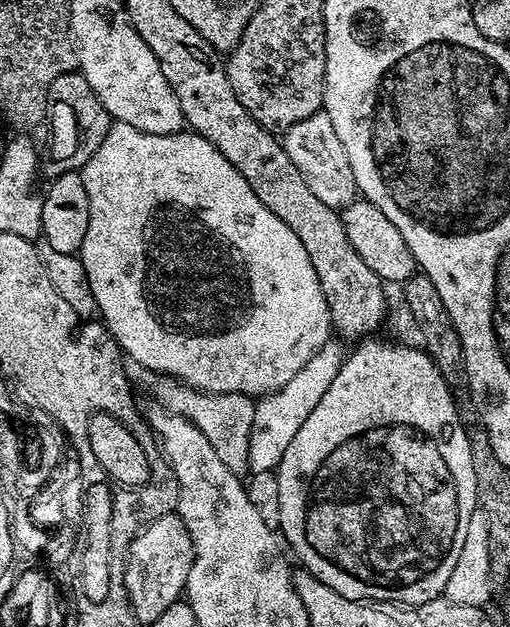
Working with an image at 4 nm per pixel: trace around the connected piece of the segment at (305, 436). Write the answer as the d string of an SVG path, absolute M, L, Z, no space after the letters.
M374 335L369 339L362 339L357 342L358 345L354 349L354 354L347 356L343 360L340 371L336 375L336 379L332 379L332 387L328 387L328 391L324 391L324 399L320 399L320 403L316 403L316 408L312 410L312 415L308 415L308 419L304 419L304 427L300 427L300 431L296 431L296 436L292 438L292 443L288 443L288 451L284 451L284 459L280 459L278 468L278 486L280 487L280 519L278 520L278 529L284 538L285 544L294 548L294 553L299 557L301 568L308 570L316 579L320 579L320 583L324 583L328 587L332 587L332 591L336 591L340 595L344 595L344 599L352 599L353 601L364 601L367 603L390 603L386 601L399 601L397 604L402 607L417 607L428 603L429 601L437 601L443 596L445 584L452 576L452 569L456 565L456 561L460 556L460 551L464 546L464 535L468 532L468 519L472 519L472 515L478 509L478 492L476 491L476 471L472 471L472 451L468 443L468 435L466 428L462 426L462 420L458 414L458 408L454 406L454 396L450 394L448 383L444 379L444 375L440 375L440 371L434 366L434 360L430 358L430 354L425 348L417 347L413 349L410 345L393 345L390 341L381 341L381 336Z

